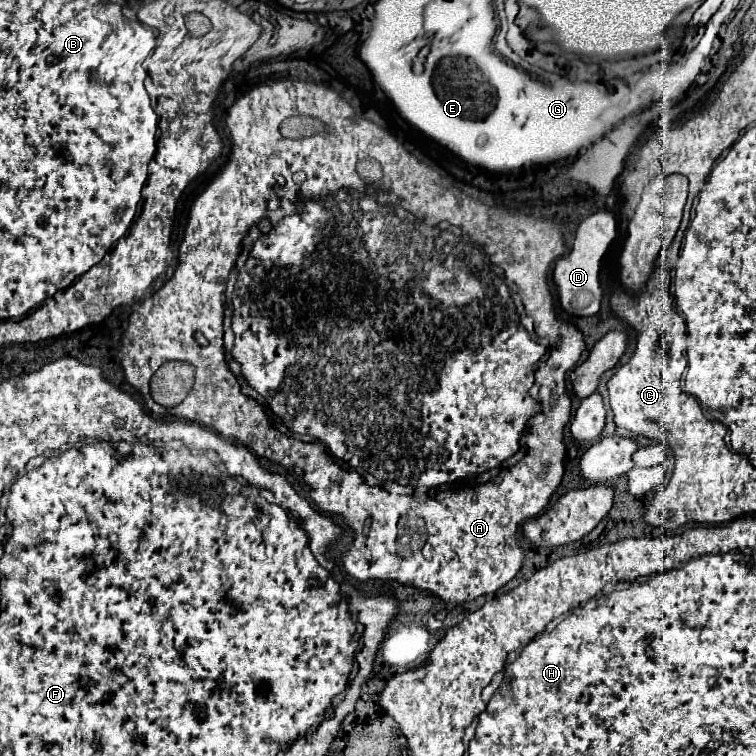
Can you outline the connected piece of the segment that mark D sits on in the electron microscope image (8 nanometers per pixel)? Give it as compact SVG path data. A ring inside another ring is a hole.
M595 212L579 224L571 252L561 256L553 270L553 280L555 280L557 292L559 292L559 304L567 314L593 316L599 312L601 298L603 298L603 288L599 282L601 280L599 278L601 258L605 256L605 252L607 252L609 244L615 240L615 236L617 236L615 216L609 212Z

